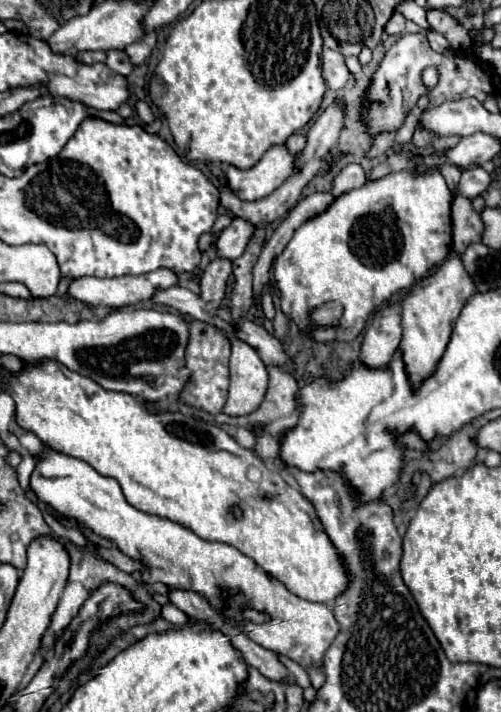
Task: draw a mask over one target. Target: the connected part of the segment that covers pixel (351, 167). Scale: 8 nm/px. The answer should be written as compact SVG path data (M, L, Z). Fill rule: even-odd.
M348 164L348 166L344 166L344 168L340 170L340 174L332 180L332 190L330 190L330 194L332 194L334 198L338 198L338 196L350 192L352 188L364 186L364 182L366 182L366 174L364 174L362 166L360 166L360 164Z

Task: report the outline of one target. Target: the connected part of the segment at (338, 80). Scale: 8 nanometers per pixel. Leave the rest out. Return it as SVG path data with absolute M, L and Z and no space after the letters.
M324 50L322 54L322 68L324 68L324 82L330 90L340 90L348 82L348 68L344 64L344 56L336 50Z

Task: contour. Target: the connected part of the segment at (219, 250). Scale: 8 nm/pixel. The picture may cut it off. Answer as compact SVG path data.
M234 218L232 224L226 230L222 230L216 240L216 256L226 256L226 260L236 260L244 252L252 232L254 226L250 222Z

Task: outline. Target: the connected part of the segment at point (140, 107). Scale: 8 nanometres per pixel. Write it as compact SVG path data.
M137 101L136 103L136 112L137 115L145 124L152 123L155 118L154 114L152 112L152 109L149 107L149 105L144 101Z

